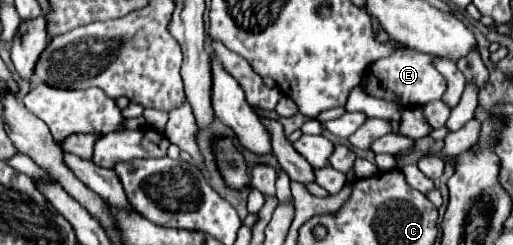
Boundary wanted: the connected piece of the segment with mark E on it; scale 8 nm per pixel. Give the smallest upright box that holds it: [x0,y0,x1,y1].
[364,51,446,107]

